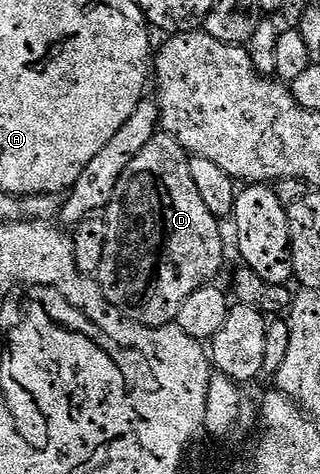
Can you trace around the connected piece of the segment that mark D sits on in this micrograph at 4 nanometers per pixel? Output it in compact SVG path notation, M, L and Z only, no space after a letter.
M164 131L154 132L153 138L125 164L125 170L119 175L119 179L113 188L113 194L109 196L109 204L103 210L103 216L105 216L105 221L103 220L105 231L103 259L99 263L95 274L95 280L101 288L101 294L105 296L107 303L115 306L128 321L134 321L140 325L174 324L183 299L187 299L187 295L191 295L196 289L202 288L208 282L205 280L216 271L217 260L221 257L221 233L217 230L218 218L214 217L212 211L207 207L207 203L203 203L203 199L199 199L199 193L195 191L195 185L191 183L187 166L187 154L174 137L170 137Z

